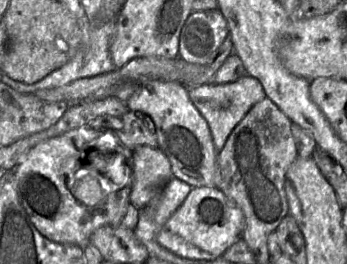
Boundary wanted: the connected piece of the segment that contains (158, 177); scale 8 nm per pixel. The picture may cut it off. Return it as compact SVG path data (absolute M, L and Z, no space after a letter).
M145 145L135 148L132 155L130 206L120 226L135 230L139 210L145 208L172 178L170 161L162 150Z

